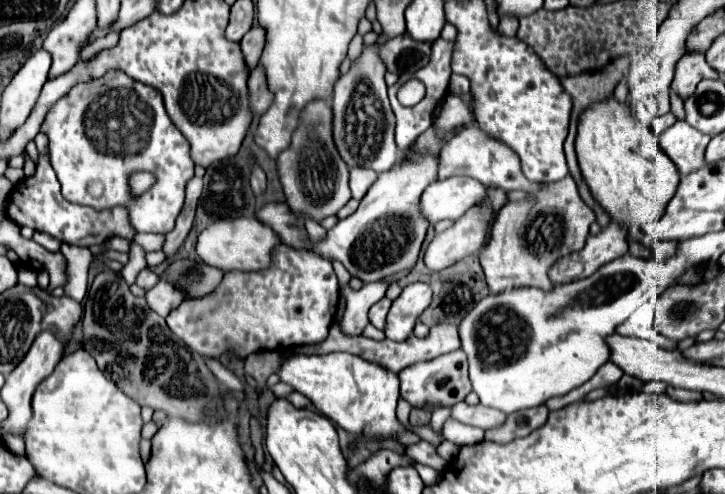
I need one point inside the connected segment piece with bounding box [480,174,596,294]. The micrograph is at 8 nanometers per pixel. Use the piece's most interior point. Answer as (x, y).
(528, 236)

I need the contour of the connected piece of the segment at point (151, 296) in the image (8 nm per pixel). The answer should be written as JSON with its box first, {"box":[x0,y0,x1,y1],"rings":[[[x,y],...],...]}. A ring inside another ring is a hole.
{"box":[146,280,184,316],"rings":[[[160,280],[152,290],[146,292],[146,300],[154,312],[158,312],[160,316],[168,316],[170,310],[174,310],[184,302],[184,296],[180,296],[180,292],[172,288],[172,284],[168,284],[166,280]]]}

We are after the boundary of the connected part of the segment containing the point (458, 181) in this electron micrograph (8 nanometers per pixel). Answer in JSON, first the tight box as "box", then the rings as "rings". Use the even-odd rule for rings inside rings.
{"box":[422,176,488,224],"rings":[[[468,176],[436,180],[422,194],[422,214],[430,220],[430,224],[444,218],[456,220],[474,206],[480,196],[488,196],[488,188]]]}

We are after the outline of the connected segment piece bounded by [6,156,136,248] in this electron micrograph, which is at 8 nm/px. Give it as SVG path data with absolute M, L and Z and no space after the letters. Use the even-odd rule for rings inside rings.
M42 156L38 158L38 166L36 166L36 174L22 180L18 186L14 186L8 194L8 216L18 222L20 226L30 226L34 230L40 232L48 232L54 238L66 242L66 244L74 244L74 246L96 246L102 244L102 240L106 240L106 236L114 234L114 236L122 236L132 240L136 230L132 230L130 222L128 222L128 214L124 208L112 208L112 210L104 210L104 212L96 212L94 208L88 206L78 206L72 204L68 200L62 198L60 194L60 184L58 178L50 166L50 158Z

